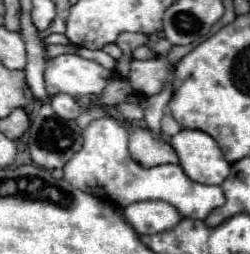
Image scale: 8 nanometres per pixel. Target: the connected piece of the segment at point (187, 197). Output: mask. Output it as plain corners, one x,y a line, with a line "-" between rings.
96,119
88,129
84,129
84,145
64,165
64,179
84,193
92,193
100,199
106,195
118,207
136,201
166,201
174,205
182,217
190,219
206,219
216,207
226,203
222,187
190,181
180,165
158,165
146,169
134,161
128,153
128,133
116,119

